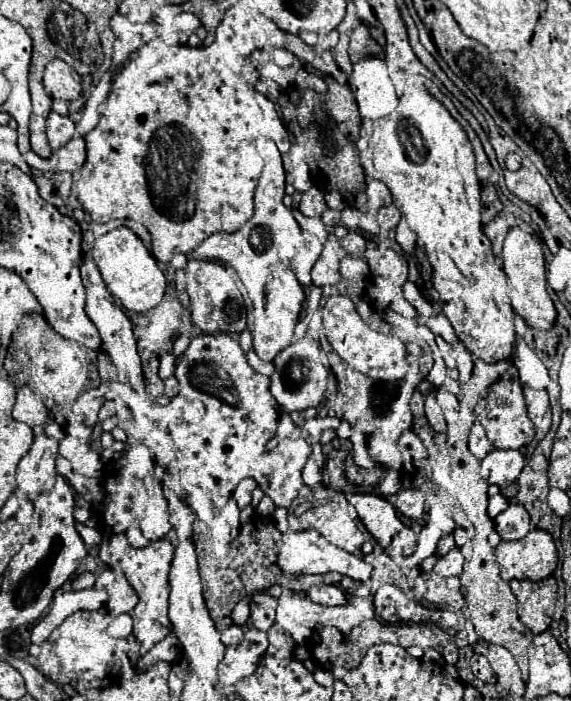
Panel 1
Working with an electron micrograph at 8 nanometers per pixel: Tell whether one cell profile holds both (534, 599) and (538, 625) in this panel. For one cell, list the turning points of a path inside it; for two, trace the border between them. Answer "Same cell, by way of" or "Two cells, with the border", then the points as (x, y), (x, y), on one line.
Same cell, by way of (537, 612)

